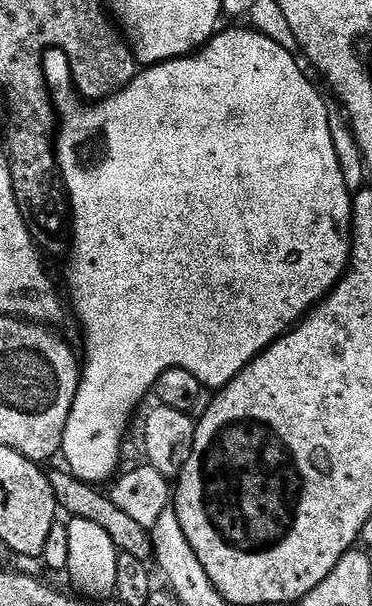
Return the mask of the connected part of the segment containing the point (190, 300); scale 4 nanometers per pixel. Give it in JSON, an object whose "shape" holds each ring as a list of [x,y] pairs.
{"shape":[[[234,25],[231,31],[225,31],[225,29],[219,30],[209,43],[183,58],[169,59],[166,63],[155,63],[147,66],[145,69],[139,70],[138,74],[134,76],[134,80],[124,90],[117,91],[115,95],[110,95],[104,100],[91,102],[89,105],[80,98],[71,80],[70,62],[66,54],[60,49],[51,47],[49,51],[45,51],[42,55],[42,72],[46,78],[46,85],[50,88],[57,118],[60,120],[56,127],[56,154],[60,178],[66,188],[66,194],[70,201],[72,235],[74,231],[74,252],[71,253],[70,264],[66,267],[66,287],[70,290],[68,303],[69,306],[70,303],[74,306],[74,315],[78,318],[79,325],[82,326],[82,339],[86,342],[86,363],[84,359],[80,367],[78,392],[72,401],[72,409],[68,413],[68,425],[64,429],[64,441],[62,442],[60,455],[61,458],[66,458],[67,464],[65,463],[65,466],[70,474],[75,479],[79,479],[81,483],[102,485],[100,483],[104,482],[105,479],[110,481],[115,478],[118,471],[116,470],[118,467],[118,454],[122,451],[122,438],[126,435],[126,425],[130,421],[130,414],[133,413],[136,403],[140,402],[148,393],[153,392],[154,382],[158,380],[160,373],[164,373],[173,367],[179,367],[180,369],[188,369],[188,373],[192,373],[192,377],[200,380],[203,388],[221,389],[227,387],[261,351],[265,351],[271,343],[275,343],[287,331],[291,330],[295,324],[305,319],[309,315],[310,310],[318,306],[325,299],[329,291],[342,280],[343,275],[346,274],[347,267],[350,266],[350,246],[354,243],[354,201],[350,186],[344,181],[344,173],[340,169],[340,161],[336,157],[336,145],[332,145],[332,129],[328,129],[326,99],[324,95],[321,95],[310,84],[309,77],[302,72],[303,64],[301,62],[298,64],[294,60],[296,58],[295,52],[288,49],[280,49],[280,45],[276,45],[276,41],[268,41],[268,37],[264,37],[249,26],[238,26],[242,25]]]}

